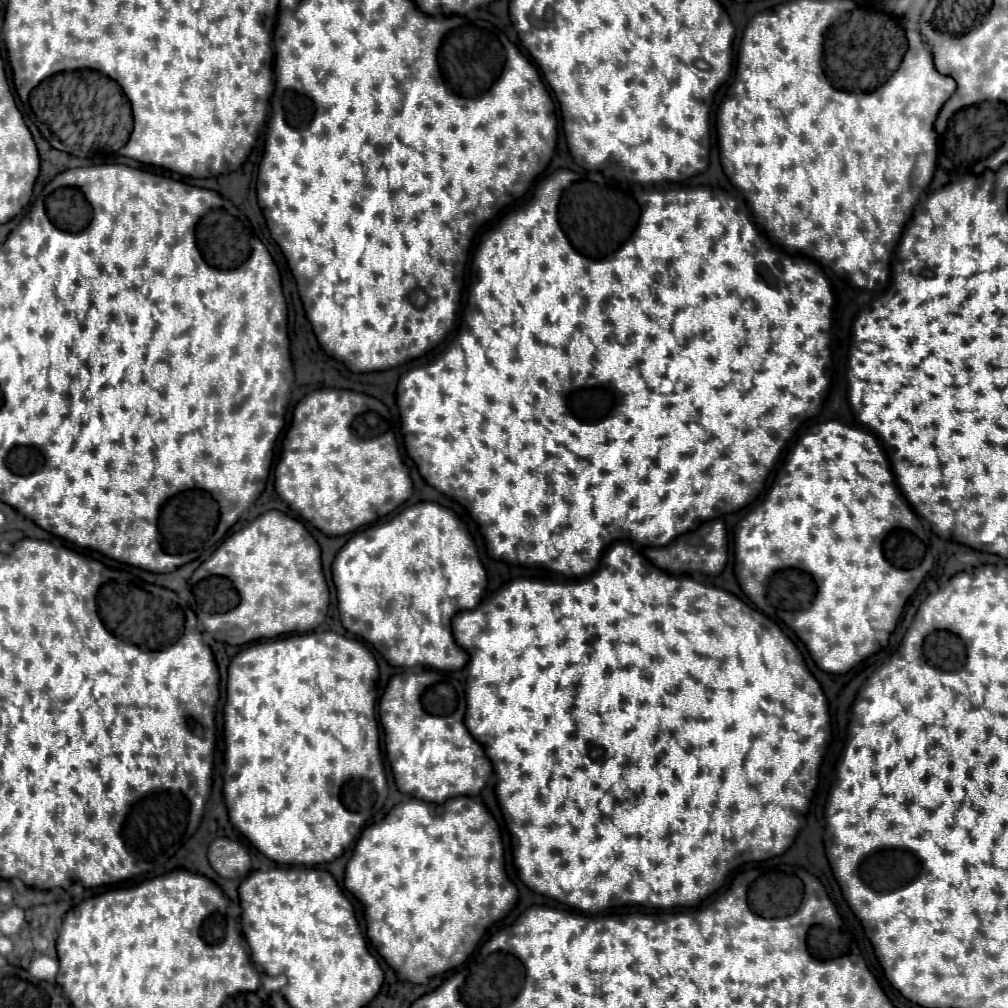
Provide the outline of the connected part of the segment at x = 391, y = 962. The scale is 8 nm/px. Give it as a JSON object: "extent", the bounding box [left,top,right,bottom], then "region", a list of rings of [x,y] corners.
{"extent":[345,797,517,985],"region":[[[453,797],[443,803],[425,803],[419,799],[411,799],[407,803],[401,803],[393,807],[379,823],[373,823],[363,829],[363,835],[359,837],[353,857],[349,859],[345,867],[345,887],[355,895],[355,899],[363,905],[365,923],[367,923],[367,939],[371,947],[385,959],[385,963],[397,973],[399,981],[425,985],[431,977],[445,973],[449,969],[455,969],[465,963],[465,959],[475,951],[479,939],[491,927],[495,921],[499,921],[507,911],[511,911],[511,905],[517,901],[517,887],[509,883],[505,869],[503,869],[503,843],[501,843],[501,831],[497,821],[489,815],[483,803],[471,799],[471,797]]]}

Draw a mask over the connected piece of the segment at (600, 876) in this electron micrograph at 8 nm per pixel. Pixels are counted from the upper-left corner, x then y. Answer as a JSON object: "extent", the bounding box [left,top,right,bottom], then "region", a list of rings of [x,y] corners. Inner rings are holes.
{"extent":[451,543,829,913],"region":[[[617,543],[605,555],[603,569],[587,579],[573,579],[573,581],[557,583],[557,581],[549,581],[549,579],[537,581],[537,579],[518,578],[508,583],[494,597],[482,600],[477,609],[461,611],[451,621],[453,637],[455,637],[457,645],[463,651],[467,651],[467,655],[469,655],[469,665],[467,665],[469,677],[467,677],[467,693],[465,693],[465,699],[467,699],[465,725],[467,725],[469,733],[473,735],[473,739],[485,749],[487,757],[491,759],[491,763],[495,767],[495,775],[499,779],[497,789],[495,789],[497,801],[499,801],[501,813],[507,821],[507,831],[511,835],[513,863],[515,863],[517,875],[529,889],[533,889],[541,895],[547,895],[559,903],[565,903],[569,907],[589,911],[589,913],[601,913],[605,909],[621,907],[621,905],[647,905],[647,907],[665,907],[665,909],[669,909],[669,907],[697,907],[725,883],[725,877],[733,871],[733,867],[737,863],[743,863],[743,853],[745,853],[745,863],[763,861],[763,859],[783,855],[792,845],[795,835],[799,831],[799,819],[797,819],[795,811],[806,811],[815,793],[819,763],[821,763],[823,749],[825,749],[825,743],[829,737],[827,699],[825,699],[819,683],[815,681],[815,677],[805,667],[805,661],[803,661],[801,653],[797,651],[795,643],[771,619],[767,619],[759,611],[751,609],[747,603],[743,603],[741,599],[737,599],[735,595],[731,595],[727,591],[697,583],[693,577],[687,577],[687,575],[681,575],[681,577],[667,575],[665,571],[657,569],[655,565],[645,565],[645,563],[649,563],[649,561],[645,557],[641,557],[637,551],[633,551],[627,543]]]}

